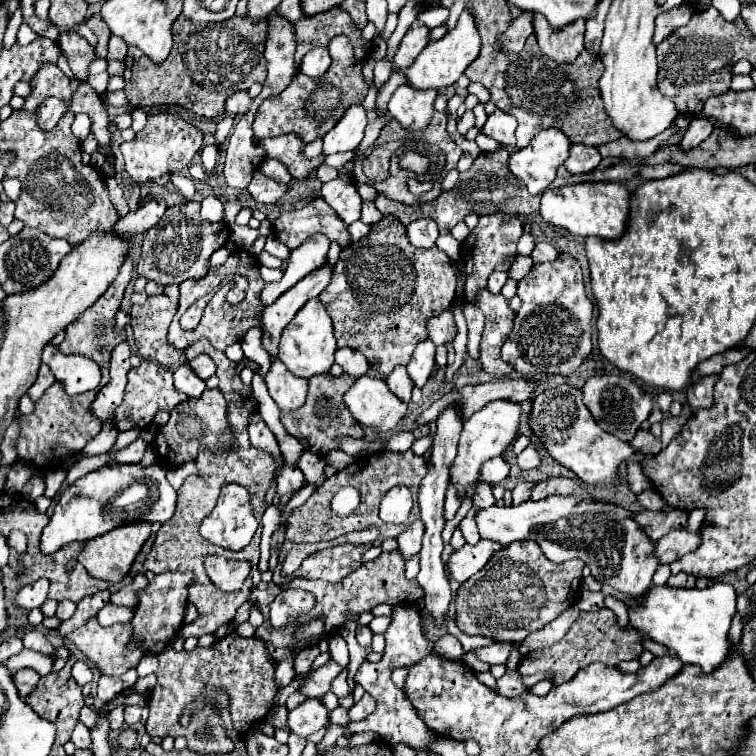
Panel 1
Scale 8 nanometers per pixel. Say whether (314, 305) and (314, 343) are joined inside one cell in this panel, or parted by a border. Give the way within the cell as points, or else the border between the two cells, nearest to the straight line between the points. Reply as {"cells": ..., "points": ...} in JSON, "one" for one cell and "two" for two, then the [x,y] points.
{"cells":"one","points":[[313,324]]}

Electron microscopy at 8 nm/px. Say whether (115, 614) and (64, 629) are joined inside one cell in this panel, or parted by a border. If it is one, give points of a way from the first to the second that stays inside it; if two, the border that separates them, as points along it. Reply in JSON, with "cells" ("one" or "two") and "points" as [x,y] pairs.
{"cells":"two","points":[[96,618],[97,614],[105,606],[107,606],[107,604],[110,603]]}

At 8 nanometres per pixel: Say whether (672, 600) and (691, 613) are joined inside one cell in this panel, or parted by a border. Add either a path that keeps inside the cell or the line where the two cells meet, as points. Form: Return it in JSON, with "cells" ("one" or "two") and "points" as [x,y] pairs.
{"cells":"one","points":[[681,611]]}

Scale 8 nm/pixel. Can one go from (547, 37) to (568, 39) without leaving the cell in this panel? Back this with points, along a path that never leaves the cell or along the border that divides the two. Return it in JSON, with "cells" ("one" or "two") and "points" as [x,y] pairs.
{"cells":"one","points":[[551,50]]}

